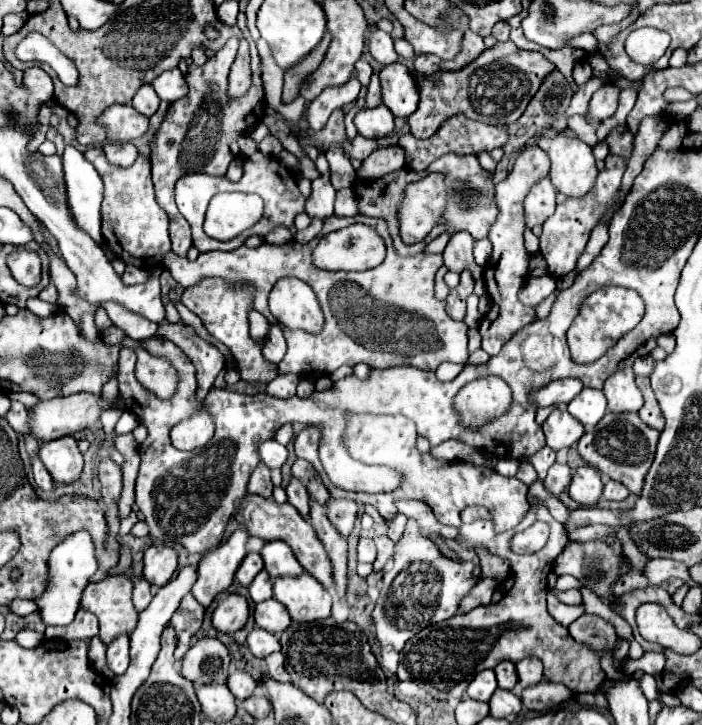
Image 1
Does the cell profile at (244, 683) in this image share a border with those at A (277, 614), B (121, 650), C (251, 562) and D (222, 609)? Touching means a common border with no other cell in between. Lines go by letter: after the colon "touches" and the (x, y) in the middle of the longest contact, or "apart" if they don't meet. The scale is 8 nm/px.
A: apart
B: apart
C: apart
D: apart

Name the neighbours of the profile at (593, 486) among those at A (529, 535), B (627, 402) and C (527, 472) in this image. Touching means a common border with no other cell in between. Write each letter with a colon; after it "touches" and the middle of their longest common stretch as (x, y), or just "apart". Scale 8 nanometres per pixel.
A: apart
B: apart
C: apart

